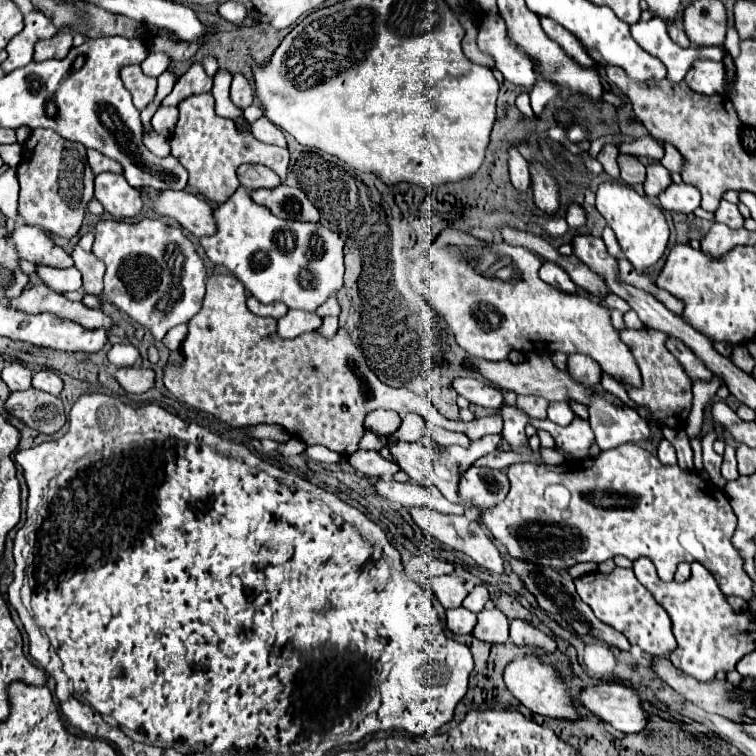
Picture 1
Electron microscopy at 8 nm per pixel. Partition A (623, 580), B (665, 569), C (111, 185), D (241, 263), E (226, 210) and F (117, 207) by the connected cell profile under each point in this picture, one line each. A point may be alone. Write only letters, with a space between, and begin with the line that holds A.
A
B
C F
D E

